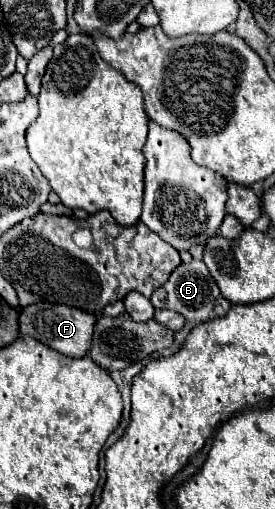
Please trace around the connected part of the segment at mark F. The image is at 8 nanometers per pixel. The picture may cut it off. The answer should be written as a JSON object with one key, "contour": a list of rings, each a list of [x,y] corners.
{"contour":[[[37,302],[27,308],[19,310],[19,334],[29,334],[41,344],[47,344],[49,348],[71,356],[71,358],[81,358],[87,354],[91,346],[91,336],[93,336],[93,326],[95,326],[95,316],[89,312],[81,312],[79,308],[63,306],[63,304],[51,304],[51,302]]]}

